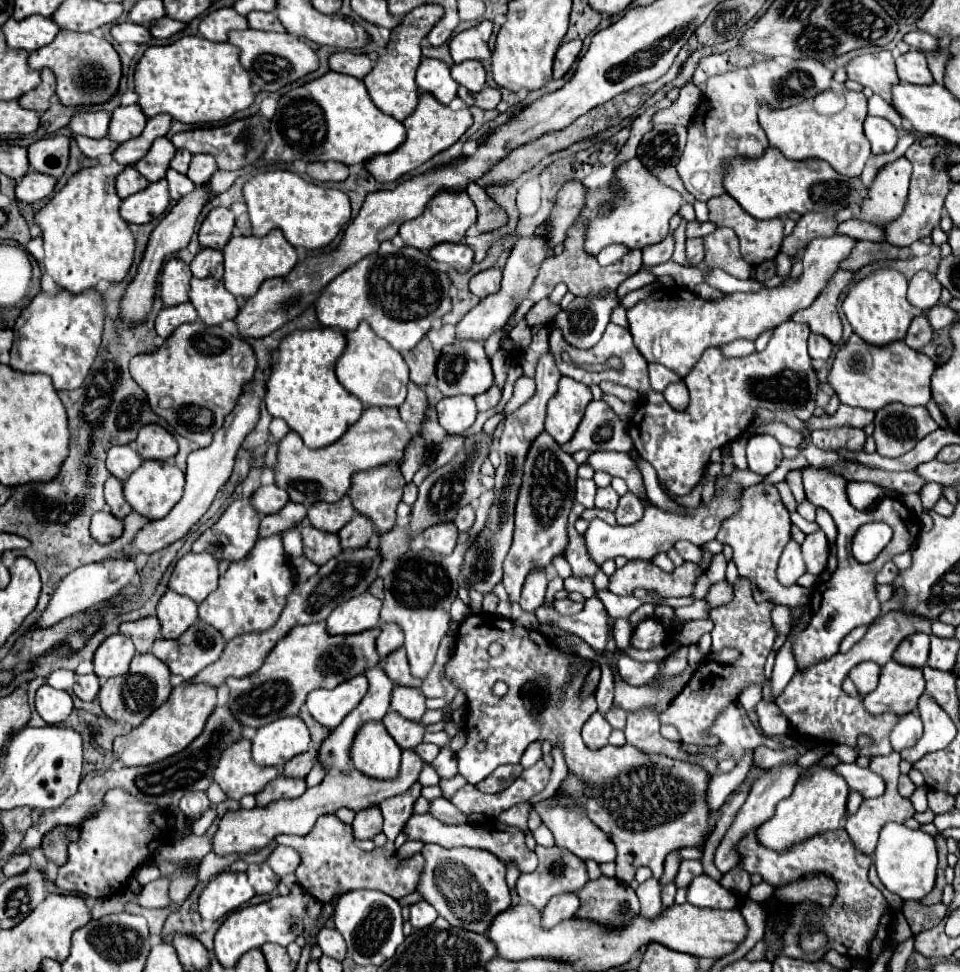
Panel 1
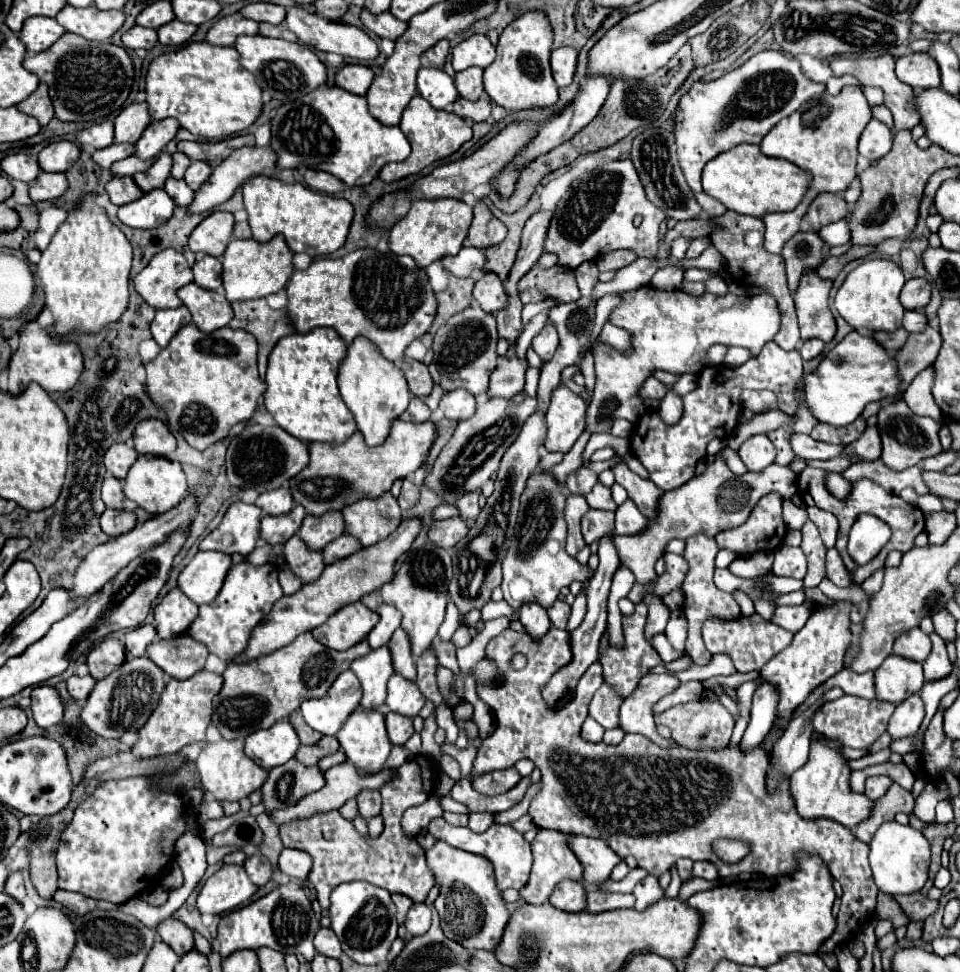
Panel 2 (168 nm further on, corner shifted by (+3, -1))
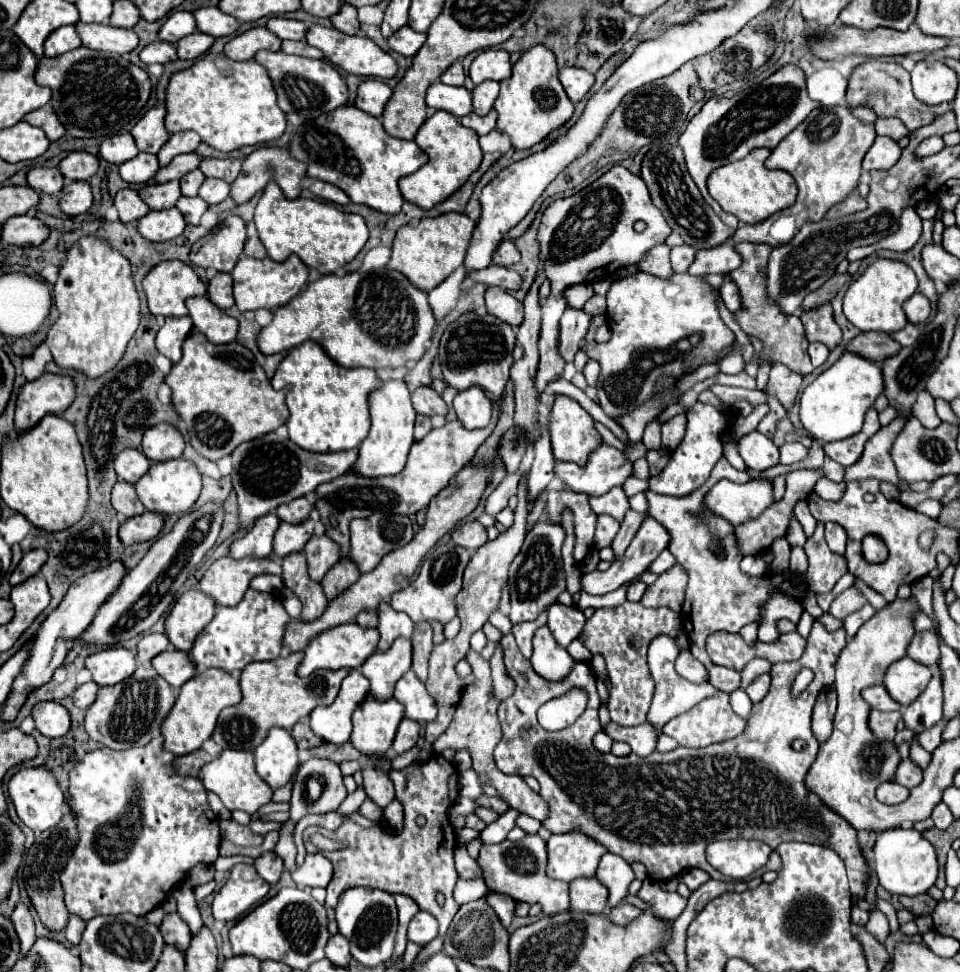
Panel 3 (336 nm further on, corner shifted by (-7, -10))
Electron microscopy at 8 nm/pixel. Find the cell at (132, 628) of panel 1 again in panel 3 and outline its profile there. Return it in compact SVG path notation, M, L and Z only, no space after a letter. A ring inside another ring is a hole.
M157 632L145 634L137 644L137 660L149 662L153 656L165 652L167 648L169 648L169 640L165 634L157 634Z

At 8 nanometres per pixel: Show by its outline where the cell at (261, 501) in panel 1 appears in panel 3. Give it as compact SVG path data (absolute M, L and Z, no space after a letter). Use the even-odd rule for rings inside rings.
M297 498L297 500L291 500L291 502L283 504L283 506L279 506L275 512L277 512L277 516L279 516L283 522L297 524L297 522L307 520L311 510L313 510L313 506L307 502L307 498Z

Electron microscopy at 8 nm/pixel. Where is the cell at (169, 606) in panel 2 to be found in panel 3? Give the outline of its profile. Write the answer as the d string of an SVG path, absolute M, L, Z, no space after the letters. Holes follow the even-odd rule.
M199 588L187 590L171 608L167 620L165 620L165 634L169 642L189 652L195 636L213 620L215 612L215 600L207 594L203 594Z

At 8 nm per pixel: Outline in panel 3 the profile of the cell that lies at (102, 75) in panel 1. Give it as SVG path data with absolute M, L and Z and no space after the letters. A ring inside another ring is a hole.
M85 46L55 58L43 56L35 82L51 88L51 106L65 130L75 138L107 138L121 132L137 118L151 96L151 80L143 68L133 66L119 54L97 52Z

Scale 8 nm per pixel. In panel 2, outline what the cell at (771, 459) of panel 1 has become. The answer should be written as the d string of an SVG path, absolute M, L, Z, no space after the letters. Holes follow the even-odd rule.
M753 435L739 447L739 457L749 471L763 471L775 461L775 445L767 435Z

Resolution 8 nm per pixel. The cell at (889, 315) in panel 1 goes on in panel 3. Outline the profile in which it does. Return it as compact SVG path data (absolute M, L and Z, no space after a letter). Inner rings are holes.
M877 258L867 266L867 270L849 286L843 298L843 312L847 320L863 332L879 330L879 332L897 332L907 324L903 302L917 292L917 276L915 272L897 260Z

